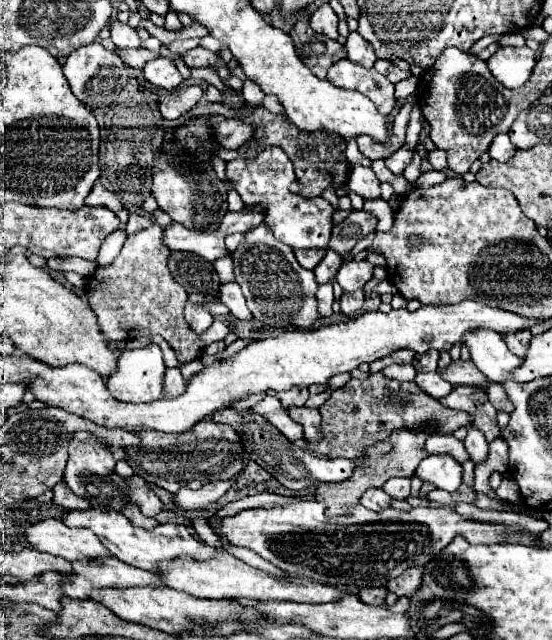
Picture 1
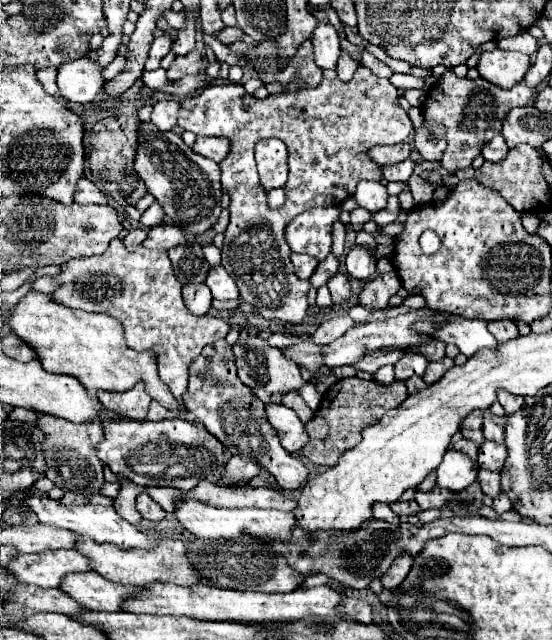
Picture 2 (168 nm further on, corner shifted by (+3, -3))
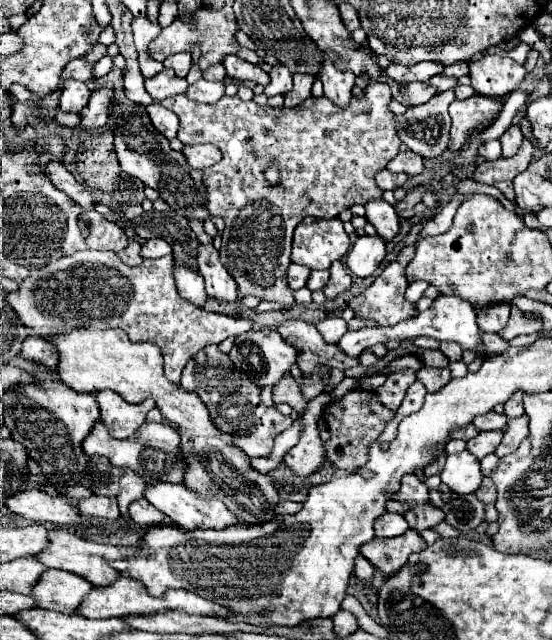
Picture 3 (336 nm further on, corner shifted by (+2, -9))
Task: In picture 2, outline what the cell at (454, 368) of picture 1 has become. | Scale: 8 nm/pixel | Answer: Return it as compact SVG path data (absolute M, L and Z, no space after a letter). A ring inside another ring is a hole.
M444 357L444 359L438 361L438 363L430 363L422 379L426 381L426 385L432 385L432 383L436 383L436 381L438 381L448 369L452 369L452 367L454 367L454 361L448 359L448 357Z

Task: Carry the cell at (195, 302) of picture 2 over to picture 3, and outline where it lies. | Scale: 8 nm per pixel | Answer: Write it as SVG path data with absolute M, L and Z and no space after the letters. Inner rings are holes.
M173 263L173 273L175 273L175 281L177 281L177 289L179 295L187 301L191 301L193 305L203 305L207 299L205 287L203 287L203 275L195 269L195 267L187 267L183 263Z

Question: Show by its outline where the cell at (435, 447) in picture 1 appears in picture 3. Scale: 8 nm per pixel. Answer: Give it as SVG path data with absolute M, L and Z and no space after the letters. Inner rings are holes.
M499 429L499 431L481 431L477 437L473 437L473 439L467 441L467 449L477 459L483 459L485 455L489 455L489 453L495 451L495 447L503 439L503 433L505 433L505 429Z

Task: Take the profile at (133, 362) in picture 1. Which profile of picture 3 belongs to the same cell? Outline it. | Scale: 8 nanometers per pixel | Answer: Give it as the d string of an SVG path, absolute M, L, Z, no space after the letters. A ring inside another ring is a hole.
M109 389L95 393L95 397L99 403L101 421L107 431L115 435L115 439L125 439L133 435L145 423L145 415L155 407L153 399L145 399L139 405L129 405L125 399Z

